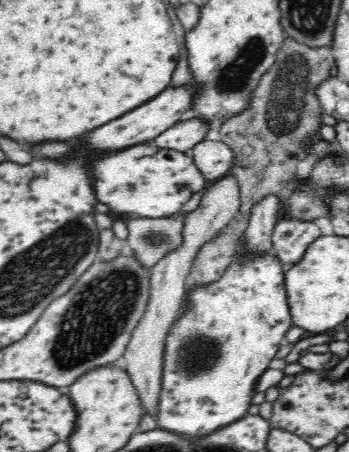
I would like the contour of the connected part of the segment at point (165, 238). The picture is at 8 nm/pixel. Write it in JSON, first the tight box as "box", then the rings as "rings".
{"box":[124,214,184,268],"rings":[[[177,214],[175,218],[177,221],[174,221],[172,217],[165,219],[124,218],[129,229],[129,248],[143,266],[151,268],[169,250],[175,250],[177,244],[181,246],[184,215]]]}

